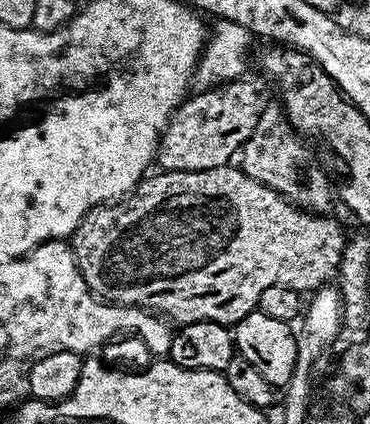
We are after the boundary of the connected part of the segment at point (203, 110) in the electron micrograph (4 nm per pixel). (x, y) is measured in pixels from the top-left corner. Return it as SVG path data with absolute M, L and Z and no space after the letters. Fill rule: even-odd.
M232 80L194 93L194 98L186 97L161 131L156 165L161 170L206 170L230 165L255 130L263 107L256 88L245 81Z

